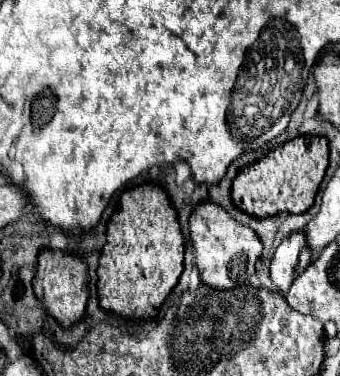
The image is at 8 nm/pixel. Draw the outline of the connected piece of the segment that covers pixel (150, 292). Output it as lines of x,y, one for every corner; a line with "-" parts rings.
154,183
138,185
120,195
120,207
110,217
106,231
106,245
102,247
100,267
98,267
98,291
100,305
106,311
114,311
128,319
152,319
170,291
176,287
178,277
184,271
184,235
180,231
178,213
168,197
168,193

